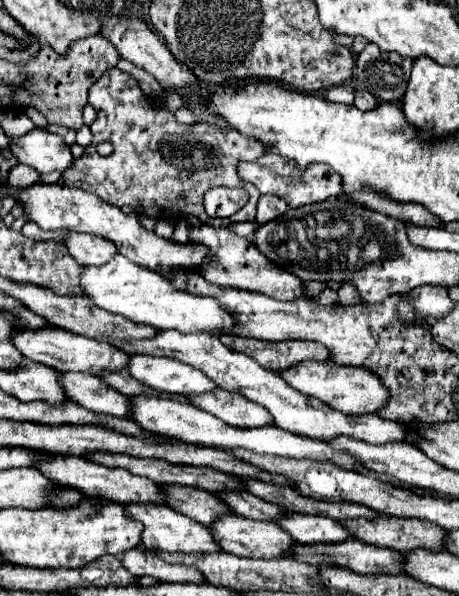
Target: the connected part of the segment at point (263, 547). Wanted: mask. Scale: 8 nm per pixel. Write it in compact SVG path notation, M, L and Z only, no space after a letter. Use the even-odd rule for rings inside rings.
M232 513L216 519L208 529L212 531L212 537L216 539L216 543L220 545L222 551L238 555L238 557L282 559L282 557L290 557L290 547L294 545L292 537L288 537L288 533L284 533L276 523L252 521L252 519L244 519L240 515L232 515Z

